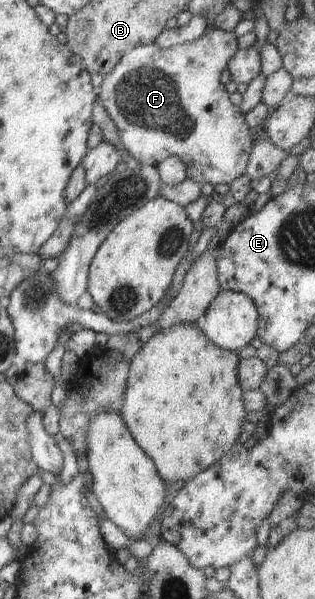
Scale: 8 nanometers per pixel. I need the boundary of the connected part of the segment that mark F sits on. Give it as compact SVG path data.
M209 28L205 35L201 35L199 39L194 41L189 41L186 43L181 43L180 45L175 45L171 48L159 47L157 43L141 45L137 48L133 48L131 52L123 55L123 58L117 66L108 75L104 76L103 84L100 86L98 97L101 99L99 103L103 105L103 109L107 111L110 119L113 119L115 123L115 128L117 129L119 139L122 143L124 149L131 155L134 159L137 159L141 164L148 164L157 166L161 161L167 159L167 157L174 156L185 164L188 171L188 178L193 179L202 188L206 184L211 185L230 185L239 179L244 174L246 174L246 168L248 165L248 160L251 155L251 151L254 145L254 140L251 137L249 128L246 125L244 114L241 112L238 106L233 106L230 103L229 94L226 91L226 87L221 83L220 76L223 73L223 69L228 68L229 59L237 53L238 38L235 33L223 31L221 29Z

